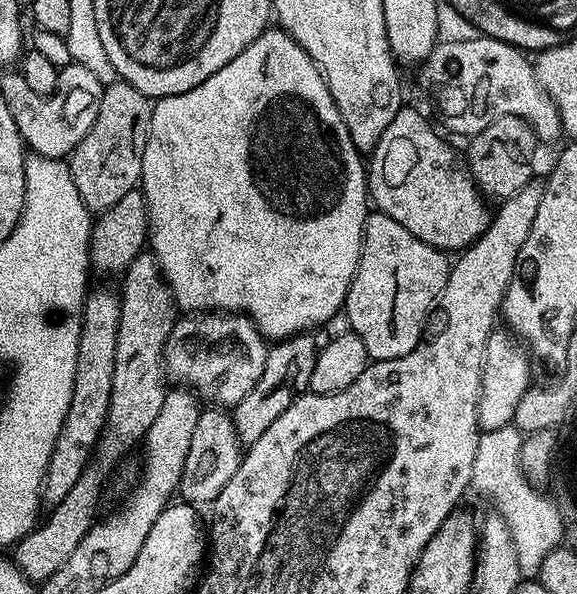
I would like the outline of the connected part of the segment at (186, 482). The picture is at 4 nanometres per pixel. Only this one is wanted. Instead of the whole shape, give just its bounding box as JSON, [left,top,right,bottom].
[177,408,244,504]

